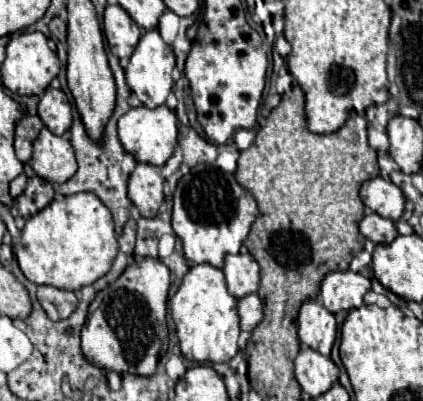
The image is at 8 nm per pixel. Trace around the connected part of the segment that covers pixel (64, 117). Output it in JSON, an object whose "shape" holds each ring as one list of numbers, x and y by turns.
{"shape":[[48,87,40,97,38,117,54,135,64,135,72,125,72,105,66,93]]}

